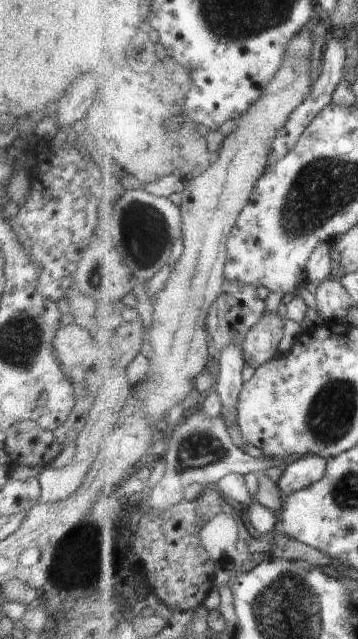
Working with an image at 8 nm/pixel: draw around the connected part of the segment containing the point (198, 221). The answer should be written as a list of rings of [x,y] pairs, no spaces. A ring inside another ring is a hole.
[[[307,29],[291,43],[290,53],[280,73],[273,82],[265,89],[264,95],[256,102],[251,110],[239,120],[239,128],[225,138],[223,147],[217,159],[207,172],[200,177],[189,180],[183,193],[182,215],[184,218],[184,243],[185,252],[181,260],[177,263],[174,273],[168,285],[160,292],[158,301],[155,303],[155,326],[157,328],[157,338],[153,330],[153,346],[155,346],[155,376],[153,380],[141,384],[135,390],[135,396],[139,400],[145,400],[149,406],[151,419],[153,420],[154,430],[159,436],[163,430],[163,416],[175,405],[180,405],[185,400],[191,390],[195,389],[197,378],[207,370],[209,364],[209,330],[208,316],[212,306],[223,294],[223,285],[226,284],[226,266],[229,261],[228,242],[235,226],[238,225],[239,217],[243,210],[250,204],[255,187],[259,180],[268,170],[270,156],[274,140],[279,131],[289,117],[308,99],[311,94],[311,50],[313,50],[313,38]]]

